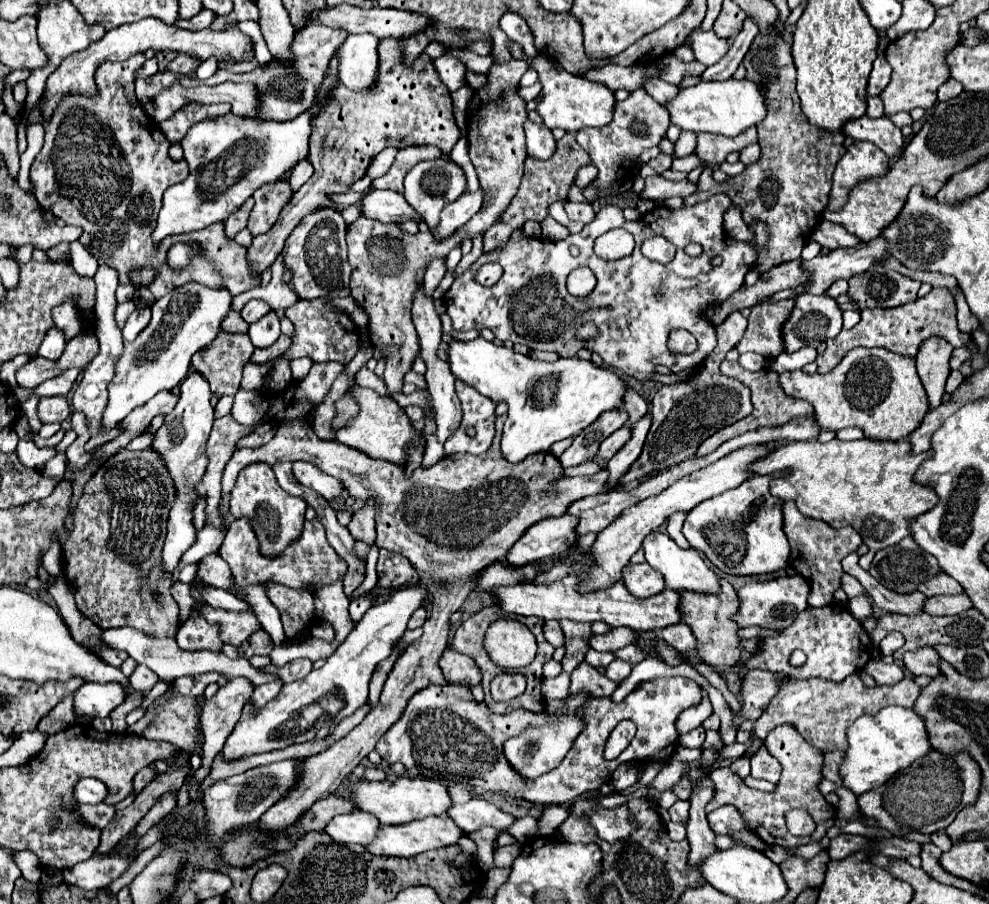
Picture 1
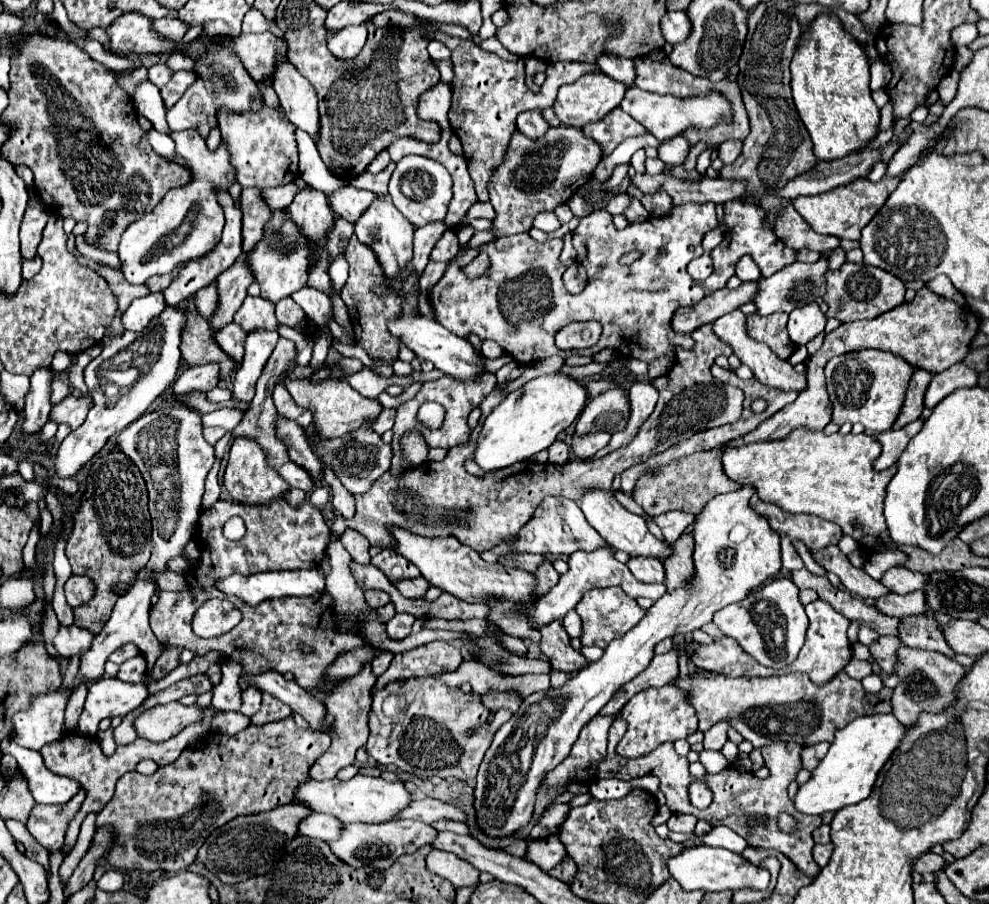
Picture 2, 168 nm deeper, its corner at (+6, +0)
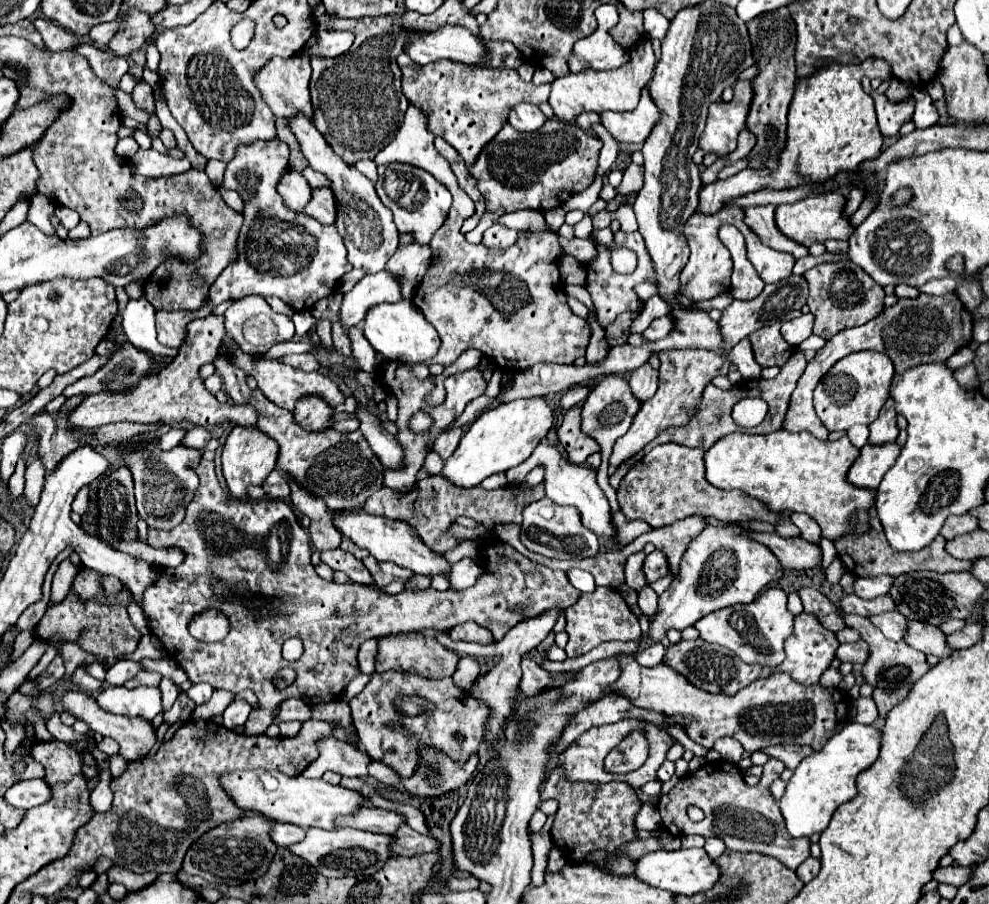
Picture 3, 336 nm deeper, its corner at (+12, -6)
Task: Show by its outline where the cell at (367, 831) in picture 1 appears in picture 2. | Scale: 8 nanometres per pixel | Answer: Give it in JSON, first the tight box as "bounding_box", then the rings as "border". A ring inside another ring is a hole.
{"bounding_box":[298,814,342,842],"border":[[[312,814],[312,816],[306,816],[304,820],[300,820],[298,834],[314,838],[314,840],[330,842],[330,840],[336,840],[340,836],[340,828],[342,828],[342,822],[336,820],[334,816]]]}

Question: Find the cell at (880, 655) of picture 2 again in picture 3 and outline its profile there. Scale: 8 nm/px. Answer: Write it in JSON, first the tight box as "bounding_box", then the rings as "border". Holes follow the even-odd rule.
{"bounding_box":[836,640,870,664],"border":[[[860,640],[860,642],[852,642],[852,644],[840,644],[838,650],[836,650],[836,656],[838,656],[842,662],[866,664],[868,652],[870,652],[870,646],[868,646],[864,640]]]}

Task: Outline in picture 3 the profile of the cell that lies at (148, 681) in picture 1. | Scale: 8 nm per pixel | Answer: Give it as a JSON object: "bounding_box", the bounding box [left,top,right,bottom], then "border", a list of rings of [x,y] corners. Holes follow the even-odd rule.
{"bounding_box":[106,660,142,686],"border":[[[124,660],[124,662],[116,662],[116,666],[110,666],[106,672],[106,682],[112,686],[120,686],[124,682],[128,682],[130,678],[134,678],[138,672],[142,670],[140,662],[134,660]]]}

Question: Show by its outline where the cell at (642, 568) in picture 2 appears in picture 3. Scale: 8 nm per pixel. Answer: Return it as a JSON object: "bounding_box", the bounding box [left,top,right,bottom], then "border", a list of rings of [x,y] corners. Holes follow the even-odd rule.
{"bounding_box":[642,550,668,584],"border":[[[654,550],[652,554],[646,556],[642,570],[644,570],[646,582],[652,584],[652,582],[656,582],[656,580],[660,580],[660,578],[664,578],[668,574],[668,562],[666,562],[664,554],[660,554],[658,550]]]}

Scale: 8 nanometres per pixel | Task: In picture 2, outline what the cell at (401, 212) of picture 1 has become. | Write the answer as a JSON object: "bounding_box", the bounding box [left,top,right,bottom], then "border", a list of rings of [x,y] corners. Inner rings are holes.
{"bounding_box":[328,186,374,222],"border":[[[354,186],[340,188],[340,190],[336,190],[336,192],[332,192],[328,196],[328,204],[330,204],[332,212],[340,214],[348,222],[358,220],[358,216],[370,206],[372,200],[374,200],[374,194],[372,192],[358,190]]]}

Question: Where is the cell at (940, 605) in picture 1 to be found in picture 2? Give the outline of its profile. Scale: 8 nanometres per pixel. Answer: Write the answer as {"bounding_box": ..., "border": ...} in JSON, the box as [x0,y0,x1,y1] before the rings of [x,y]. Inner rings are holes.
{"bounding_box":[872,590,926,618],"border":[[[920,590],[908,594],[886,594],[882,596],[882,600],[872,602],[872,606],[876,606],[882,614],[896,616],[896,618],[926,612],[926,600]]]}

